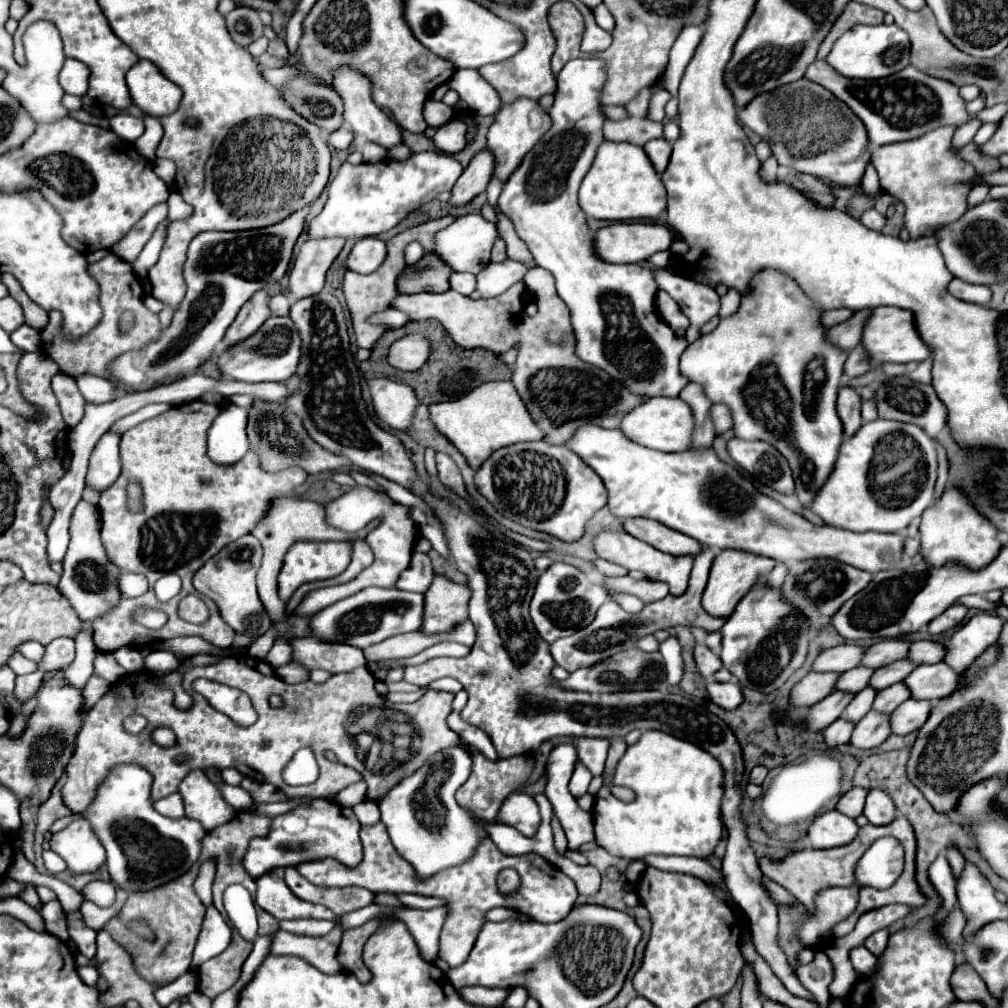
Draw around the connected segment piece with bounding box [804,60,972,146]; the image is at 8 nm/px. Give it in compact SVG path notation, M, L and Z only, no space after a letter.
M816 60L808 66L804 78L828 88L838 100L846 102L852 112L864 122L868 130L868 140L872 146L884 146L900 140L918 138L938 126L962 126L972 116L964 110L964 100L958 94L958 86L926 76L914 66L878 80L850 80L840 76L824 60Z

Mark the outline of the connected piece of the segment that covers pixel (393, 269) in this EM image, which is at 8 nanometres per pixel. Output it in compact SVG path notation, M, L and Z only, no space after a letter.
M446 216L446 218L440 218L440 220L430 220L430 222L424 222L420 226L414 226L414 228L408 228L400 234L396 234L394 238L390 238L386 242L386 260L384 264L380 264L380 268L372 274L366 274L366 276L360 276L356 272L346 272L344 274L344 282L342 282L342 290L344 290L344 298L346 298L346 304L348 304L348 310L350 310L350 316L352 316L352 328L354 328L354 336L356 336L356 344L358 348L372 348L374 342L380 338L382 332L386 332L386 328L382 326L372 326L372 324L366 324L366 318L374 312L380 312L380 310L386 310L390 306L390 302L398 296L396 292L396 278L398 274L402 272L404 268L404 248L410 244L410 242L420 242L422 246L426 246L426 242L434 240L434 234L444 228L446 224L450 224L454 218L452 216Z

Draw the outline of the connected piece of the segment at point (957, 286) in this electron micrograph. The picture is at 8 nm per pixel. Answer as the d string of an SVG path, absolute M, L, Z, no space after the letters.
M954 278L948 286L948 290L960 298L960 300L966 300L966 302L974 302L974 304L982 304L986 306L990 300L992 300L992 290L988 286L978 286L978 284L968 284L968 282L962 282L958 278Z

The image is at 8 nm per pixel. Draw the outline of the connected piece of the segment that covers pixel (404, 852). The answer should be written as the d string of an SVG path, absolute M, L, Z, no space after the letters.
M462 746L440 750L432 754L420 770L396 784L378 802L382 822L388 828L392 844L398 854L414 866L416 876L422 880L470 858L476 844L480 844L486 836L484 828L474 824L470 812L460 808L454 798L456 790L468 780L470 766L470 754Z

